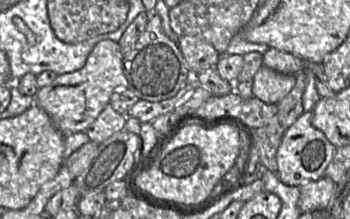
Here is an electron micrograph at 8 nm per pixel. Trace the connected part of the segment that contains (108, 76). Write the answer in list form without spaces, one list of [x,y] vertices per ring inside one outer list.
[[[100,41],[89,54],[83,68],[58,75],[50,85],[39,88],[36,104],[48,113],[54,126],[62,134],[84,132],[108,105],[112,94],[121,88],[128,88],[123,57],[118,42]]]

